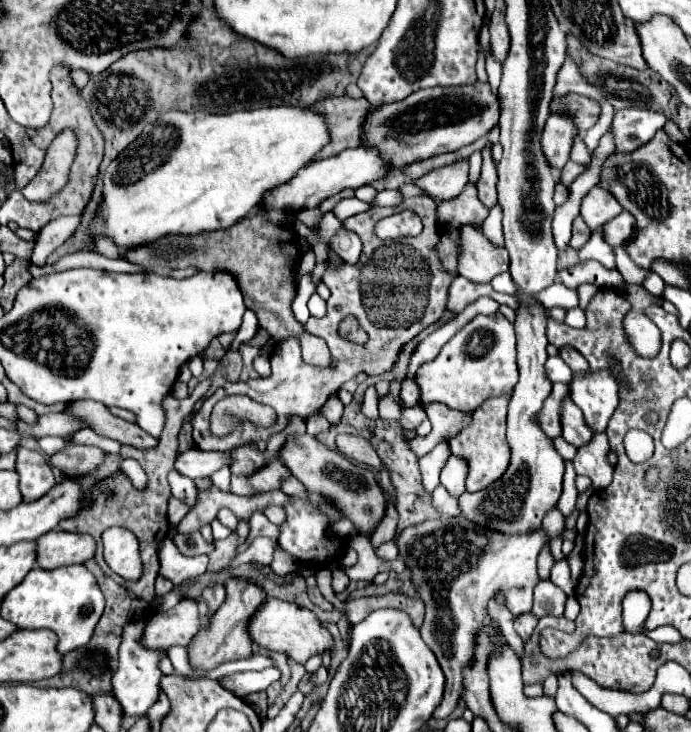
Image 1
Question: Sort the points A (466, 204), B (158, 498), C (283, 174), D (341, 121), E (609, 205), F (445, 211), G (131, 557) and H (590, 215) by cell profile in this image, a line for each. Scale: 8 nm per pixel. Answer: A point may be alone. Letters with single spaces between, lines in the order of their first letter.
A F
B
C
D
E H
G

